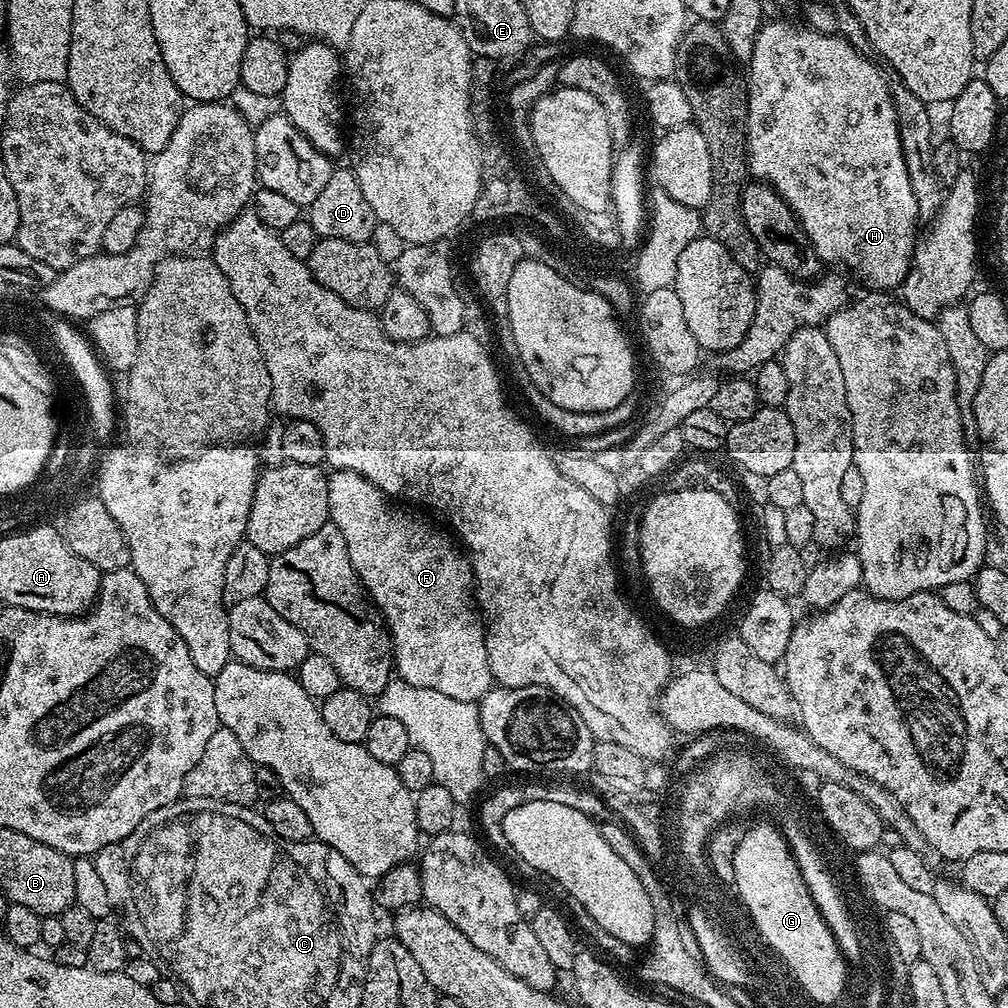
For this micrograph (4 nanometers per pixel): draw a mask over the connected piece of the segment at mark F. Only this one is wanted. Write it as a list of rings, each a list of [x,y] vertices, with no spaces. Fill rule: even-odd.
[[[336,470],[328,476],[328,515],[331,523],[342,530],[346,550],[350,550],[350,562],[365,593],[380,609],[388,625],[395,675],[410,682],[410,686],[438,690],[438,694],[458,698],[458,702],[476,704],[494,687],[494,681],[490,658],[486,654],[486,624],[474,599],[474,577],[469,557],[451,535],[443,536],[434,525],[403,512],[399,506],[385,496],[382,489],[362,478],[362,474]]]

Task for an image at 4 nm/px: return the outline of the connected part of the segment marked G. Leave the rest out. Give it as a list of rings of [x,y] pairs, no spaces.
[[[775,823],[756,824],[737,842],[736,853],[732,856],[732,876],[736,879],[734,892],[748,911],[761,939],[780,957],[795,977],[796,983],[808,988],[812,999],[820,1006],[831,1006],[836,999],[843,997],[846,992],[844,983],[848,980],[848,972],[844,969],[846,957],[836,942],[835,934],[828,928],[823,914],[819,912],[814,898],[811,897],[784,833]]]

